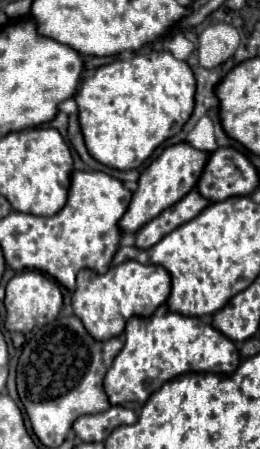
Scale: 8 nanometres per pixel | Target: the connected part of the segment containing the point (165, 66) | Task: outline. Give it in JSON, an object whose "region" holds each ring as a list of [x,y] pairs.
{"region":[[[166,50],[140,52],[136,56],[126,56],[112,64],[100,66],[94,76],[82,80],[74,96],[78,104],[78,122],[90,156],[116,170],[134,170],[142,166],[164,140],[182,130],[194,108],[194,90],[196,84],[190,66]]]}

